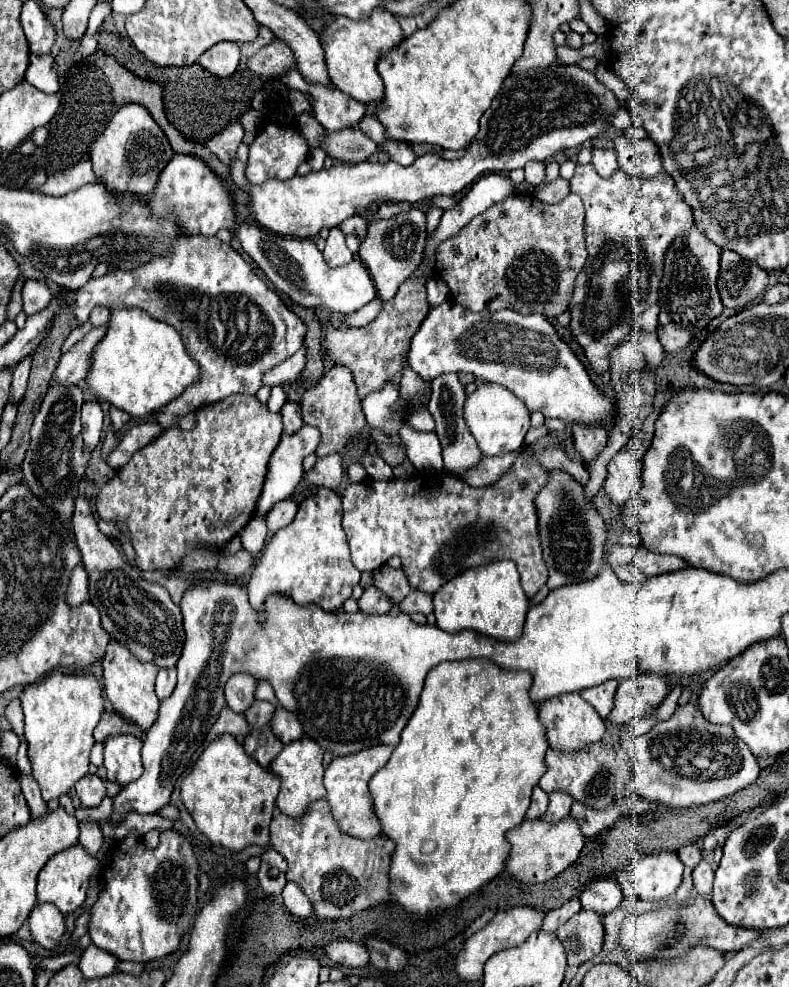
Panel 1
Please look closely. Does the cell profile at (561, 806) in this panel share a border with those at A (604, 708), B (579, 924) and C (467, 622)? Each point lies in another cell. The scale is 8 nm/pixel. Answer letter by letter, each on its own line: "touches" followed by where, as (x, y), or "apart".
A: apart
B: apart
C: apart

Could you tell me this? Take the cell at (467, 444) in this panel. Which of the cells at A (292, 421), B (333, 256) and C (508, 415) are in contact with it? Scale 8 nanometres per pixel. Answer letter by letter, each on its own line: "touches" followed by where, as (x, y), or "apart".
A: apart
B: apart
C: touches (469, 429)

